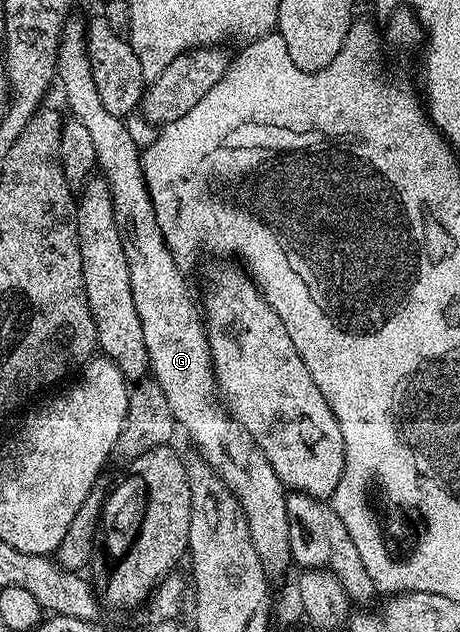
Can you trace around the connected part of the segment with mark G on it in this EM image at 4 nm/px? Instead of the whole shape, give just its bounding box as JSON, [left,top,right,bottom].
[56,19,292,577]

